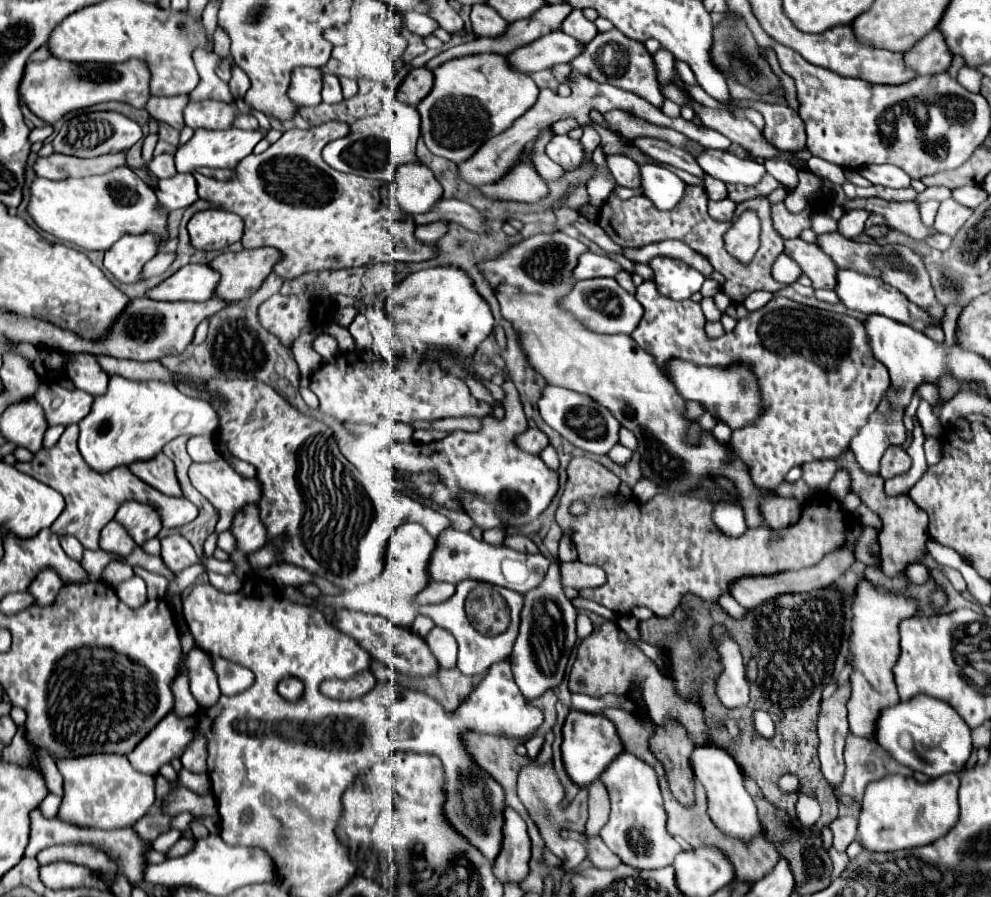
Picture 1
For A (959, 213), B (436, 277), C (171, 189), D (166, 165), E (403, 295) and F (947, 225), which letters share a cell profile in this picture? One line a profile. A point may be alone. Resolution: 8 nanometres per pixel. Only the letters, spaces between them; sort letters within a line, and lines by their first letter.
A F
B E
C
D

